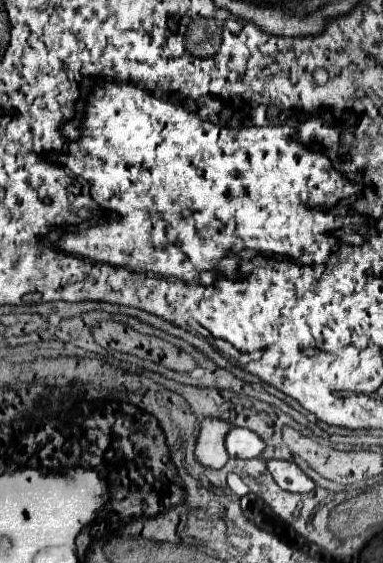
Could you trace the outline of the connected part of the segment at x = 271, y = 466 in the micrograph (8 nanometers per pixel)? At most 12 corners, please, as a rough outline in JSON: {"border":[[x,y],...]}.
{"border":[[268,460],[276,484],[288,492],[310,492],[314,480],[294,462]]}

